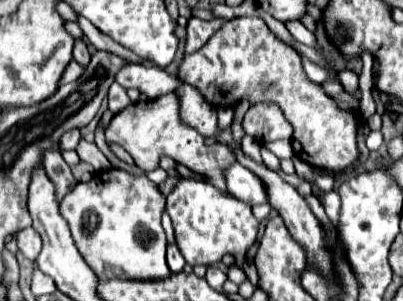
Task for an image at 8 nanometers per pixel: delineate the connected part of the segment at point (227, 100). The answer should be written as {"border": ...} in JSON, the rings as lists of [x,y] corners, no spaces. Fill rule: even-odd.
{"border":[[[239,17],[233,21],[227,21],[199,51],[185,55],[179,65],[179,77],[187,83],[195,85],[207,103],[213,107],[233,107],[247,99],[249,103],[261,103],[261,101],[277,101],[281,111],[287,119],[291,119],[291,125],[295,129],[295,155],[303,159],[305,163],[313,167],[323,169],[345,169],[351,165],[357,155],[357,127],[359,127],[359,111],[355,109],[341,109],[327,93],[325,89],[311,81],[303,69],[301,55],[287,43],[283,43],[261,17]]]}

